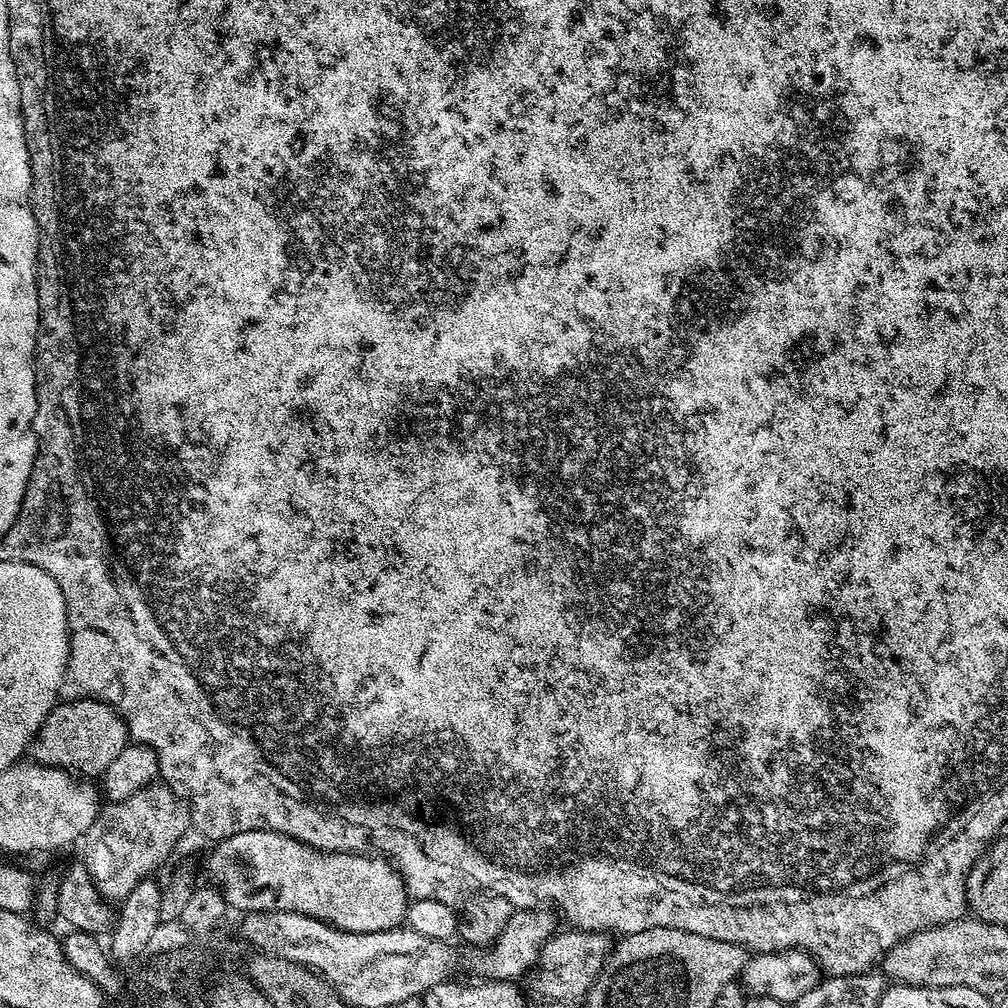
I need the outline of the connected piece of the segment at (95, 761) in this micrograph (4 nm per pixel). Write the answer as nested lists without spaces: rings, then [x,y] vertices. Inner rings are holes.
[[[68,698],[57,703],[55,708],[50,709],[48,717],[42,722],[42,726],[32,738],[28,746],[27,755],[37,764],[44,764],[50,767],[71,770],[84,778],[92,778],[95,774],[102,774],[118,754],[130,743],[128,725],[120,717],[116,709],[101,700],[91,698]]]

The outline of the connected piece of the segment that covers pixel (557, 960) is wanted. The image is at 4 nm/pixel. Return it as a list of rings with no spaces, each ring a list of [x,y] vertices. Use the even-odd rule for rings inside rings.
[[[557,931],[541,946],[540,958],[534,965],[535,971],[540,971],[540,992],[549,1001],[583,1001],[610,952],[609,937],[603,932],[567,931]]]

